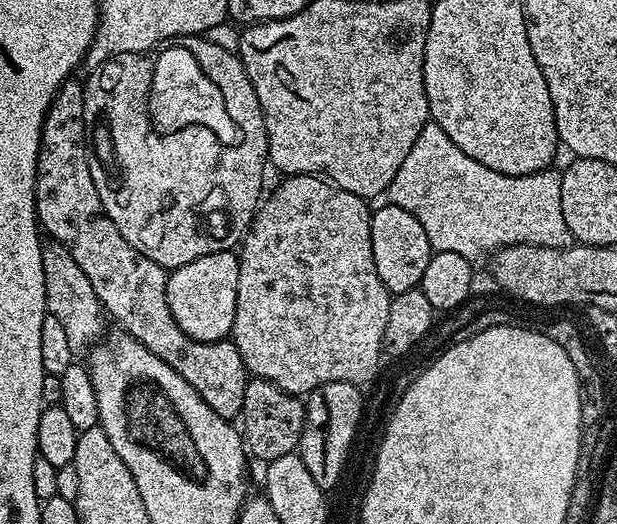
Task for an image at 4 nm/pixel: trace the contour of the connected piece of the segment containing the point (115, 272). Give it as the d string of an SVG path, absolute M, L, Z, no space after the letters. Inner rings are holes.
M69 77L64 80L64 84L60 87L60 92L52 98L50 109L44 118L42 125L42 137L40 138L40 152L38 153L38 161L36 162L36 217L39 226L45 232L48 231L55 242L60 243L74 257L74 261L78 261L78 266L82 268L82 273L86 273L86 277L90 277L90 285L94 285L94 293L98 293L100 304L104 306L105 312L109 316L116 318L115 326L121 331L125 331L130 337L134 337L142 345L146 345L146 349L150 349L150 353L154 353L154 357L162 357L162 361L166 361L166 365L170 365L170 369L174 369L174 373L178 373L178 377L190 381L190 385L194 385L194 393L198 393L198 397L202 397L202 401L206 401L206 405L210 405L210 409L214 409L214 413L218 413L218 417L232 421L243 412L244 402L246 401L246 385L250 378L250 372L245 367L242 357L238 353L236 344L231 341L221 341L219 343L203 343L197 339L191 339L186 333L182 333L182 329L178 329L178 321L174 321L174 317L170 313L170 305L166 301L166 285L168 284L169 272L163 267L159 267L154 261L150 261L150 257L146 257L142 253L138 253L138 249L134 249L134 245L130 245L126 241L126 237L122 237L122 233L118 233L118 225L114 225L114 221L110 221L110 217L104 214L104 206L98 197L98 180L92 176L92 167L88 164L88 149L90 153L90 137L84 132L84 103L86 107L86 87L76 80L76 77Z

